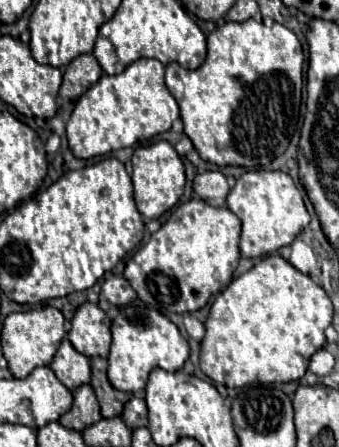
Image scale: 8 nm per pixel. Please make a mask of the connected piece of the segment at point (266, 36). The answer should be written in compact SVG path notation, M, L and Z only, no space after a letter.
M247 19L247 21L241 21L241 23L235 23L235 21L225 21L221 23L215 31L211 31L207 35L207 59L201 67L189 71L189 69L183 69L179 63L169 63L167 69L165 69L165 83L171 91L171 95L175 97L175 101L179 103L179 109L181 109L181 121L185 125L185 133L187 137L193 141L195 149L199 151L201 159L209 161L209 163L215 163L219 167L225 167L225 165L239 165L239 167L247 167L247 169L261 169L261 167L267 167L275 157L283 155L293 133L301 127L302 118L300 117L300 107L302 103L302 88L304 86L304 74L303 64L305 62L305 56L303 49L301 49L301 43L299 39L295 37L293 31L289 31L285 25L281 23L259 23L255 19Z

